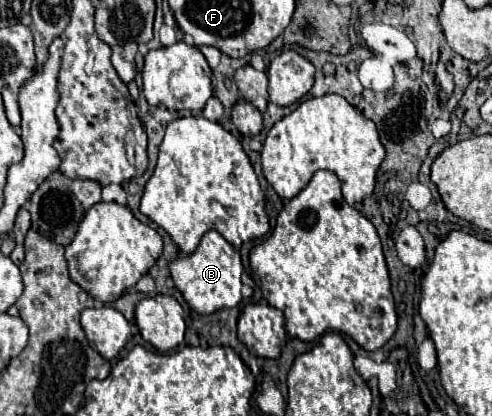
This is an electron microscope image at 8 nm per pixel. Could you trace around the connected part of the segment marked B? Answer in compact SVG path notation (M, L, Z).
M216 230L202 236L196 252L172 260L170 274L184 300L198 314L212 314L220 308L232 308L253 295L254 282L243 267L239 250Z

